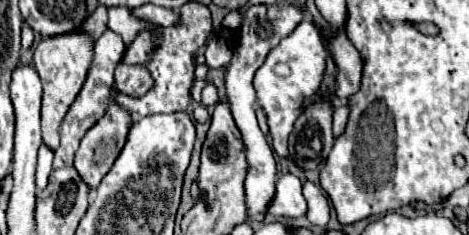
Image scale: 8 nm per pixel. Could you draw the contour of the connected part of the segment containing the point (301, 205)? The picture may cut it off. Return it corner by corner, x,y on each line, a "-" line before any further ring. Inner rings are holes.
287,173
281,175
277,181
277,195
269,209
271,215
283,217
283,219
301,219
307,213
307,203
301,195
301,181

